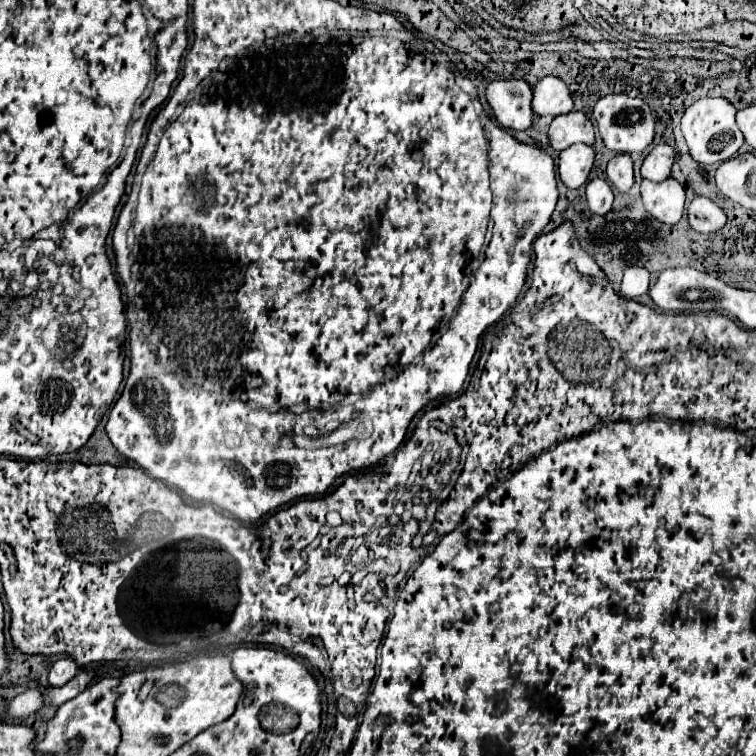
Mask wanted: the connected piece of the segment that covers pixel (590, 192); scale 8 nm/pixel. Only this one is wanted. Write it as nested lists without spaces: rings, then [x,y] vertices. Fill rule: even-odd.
[[[592,179],[586,185],[586,197],[588,197],[588,205],[592,209],[592,213],[596,215],[604,215],[612,209],[612,189],[604,179]]]

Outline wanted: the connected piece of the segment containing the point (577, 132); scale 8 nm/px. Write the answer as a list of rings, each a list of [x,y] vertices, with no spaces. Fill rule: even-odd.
[[[570,111],[566,115],[556,117],[550,123],[548,139],[556,151],[562,151],[574,143],[594,145],[594,127],[592,127],[590,119],[586,117],[586,113]]]

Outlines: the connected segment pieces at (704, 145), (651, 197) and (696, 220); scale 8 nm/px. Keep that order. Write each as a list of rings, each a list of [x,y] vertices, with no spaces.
[[[714,97],[700,99],[686,109],[686,113],[682,117],[682,133],[684,133],[686,145],[690,149],[690,155],[696,163],[714,165],[714,163],[728,161],[730,157],[734,157],[738,153],[738,149],[744,143],[744,137],[734,121],[734,115],[736,115],[736,109],[730,101],[714,99]]]
[[[666,179],[660,183],[642,181],[642,201],[646,211],[662,223],[674,225],[680,221],[684,211],[684,187],[676,179]]]
[[[694,197],[688,207],[688,221],[694,231],[712,233],[724,227],[726,215],[724,211],[708,197]]]

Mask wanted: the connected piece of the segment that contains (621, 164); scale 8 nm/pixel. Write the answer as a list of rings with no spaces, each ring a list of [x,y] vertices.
[[[622,153],[622,155],[616,155],[608,161],[608,169],[606,169],[606,175],[608,179],[612,181],[612,185],[618,189],[618,191],[630,191],[630,187],[634,185],[634,173],[632,173],[632,159],[630,155]]]

